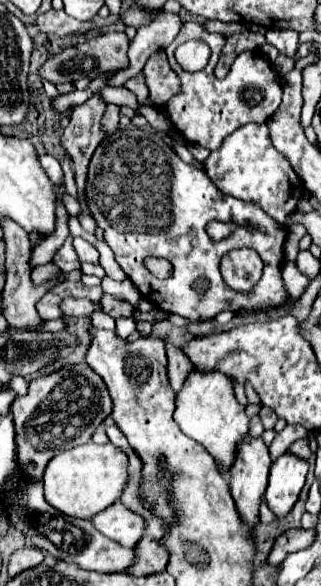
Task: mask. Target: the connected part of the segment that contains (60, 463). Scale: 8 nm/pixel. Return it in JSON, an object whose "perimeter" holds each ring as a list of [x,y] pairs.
{"perimeter":[[[89,441],[85,445],[59,453],[47,463],[43,475],[45,499],[49,501],[49,505],[53,505],[57,511],[69,517],[79,519],[91,519],[97,511],[103,511],[111,503],[119,501],[125,485],[127,485],[125,453],[111,443],[97,445]]]}

